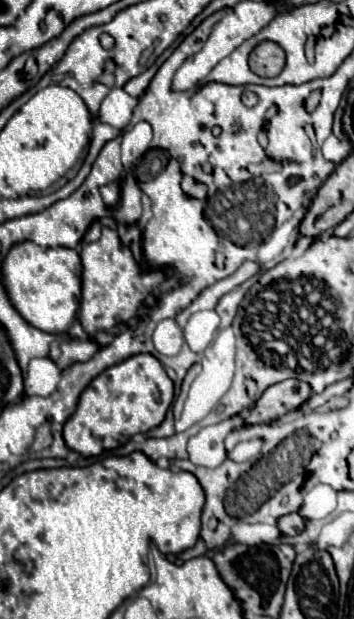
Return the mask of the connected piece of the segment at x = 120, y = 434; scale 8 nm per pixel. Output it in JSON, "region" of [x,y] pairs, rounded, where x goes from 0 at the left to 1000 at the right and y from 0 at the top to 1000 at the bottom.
{"region":[[[432,572],[370,575],[370,578],[347,582],[347,585],[302,595],[297,601],[285,601],[240,627],[240,633],[229,637],[229,646],[218,653],[212,669],[178,688],[178,711],[184,711],[184,717],[201,727],[212,727],[234,740],[280,737],[291,727],[325,727],[325,724],[347,721],[353,714],[364,714],[370,704],[381,704],[393,698],[421,698],[427,691],[449,688],[460,682],[460,675],[466,675],[483,649],[489,649],[489,617],[466,604],[455,585]]]}

